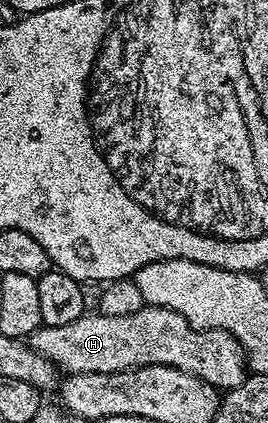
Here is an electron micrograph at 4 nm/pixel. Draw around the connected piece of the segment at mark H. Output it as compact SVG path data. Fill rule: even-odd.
M143 305L138 312L128 316L87 313L72 321L72 325L41 326L28 336L28 342L37 355L43 355L59 372L66 375L116 373L132 371L135 367L178 367L219 389L239 387L248 377L248 356L236 337L227 331L198 331L187 319L180 317L180 313L167 307Z

